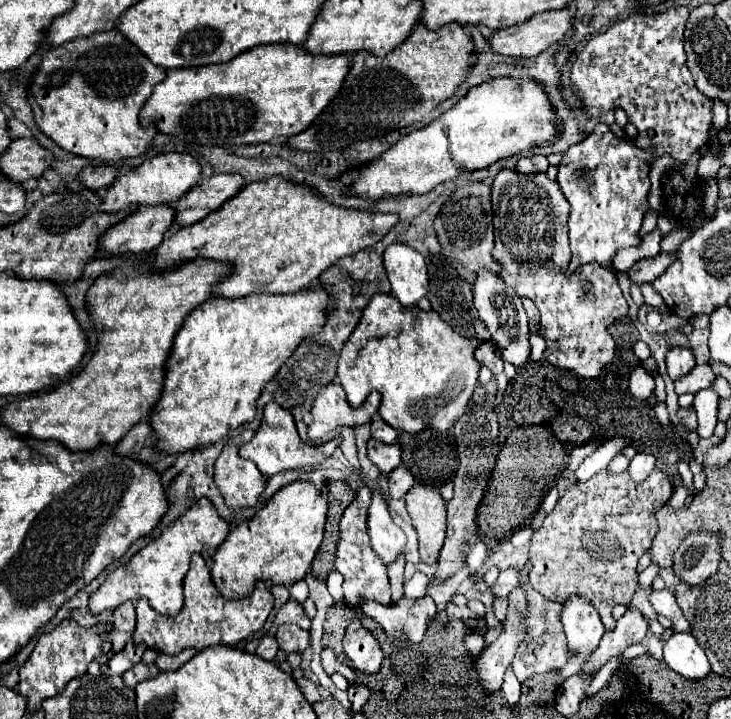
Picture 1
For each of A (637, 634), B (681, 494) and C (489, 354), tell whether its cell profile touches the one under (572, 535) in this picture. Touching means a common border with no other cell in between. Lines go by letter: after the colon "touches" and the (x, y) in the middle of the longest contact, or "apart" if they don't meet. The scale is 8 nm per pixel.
A: touches (611, 628)
B: touches (671, 495)
C: apart

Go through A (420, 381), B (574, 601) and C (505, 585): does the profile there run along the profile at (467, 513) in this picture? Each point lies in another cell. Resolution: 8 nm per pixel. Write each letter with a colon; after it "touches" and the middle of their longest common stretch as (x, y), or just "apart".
A: touches (466, 407)
B: apart
C: apart

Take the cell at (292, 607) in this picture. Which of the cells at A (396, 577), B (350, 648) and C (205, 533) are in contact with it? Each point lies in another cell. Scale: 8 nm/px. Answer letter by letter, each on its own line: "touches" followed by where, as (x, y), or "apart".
A: apart
B: apart
C: apart

